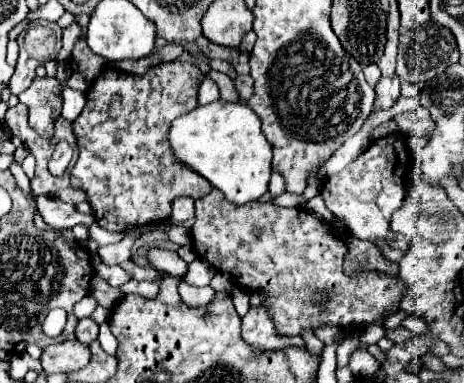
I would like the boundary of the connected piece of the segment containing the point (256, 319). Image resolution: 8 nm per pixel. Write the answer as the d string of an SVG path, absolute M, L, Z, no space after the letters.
M263 306L249 308L249 312L243 316L243 340L247 344L259 348L259 350L281 350L287 346L303 346L301 336L279 336L273 328L271 314Z

